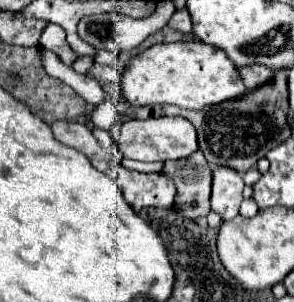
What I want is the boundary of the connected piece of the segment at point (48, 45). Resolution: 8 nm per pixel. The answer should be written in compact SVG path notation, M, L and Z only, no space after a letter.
M50 23L50 25L44 29L42 39L40 39L40 45L42 45L44 49L54 51L54 53L62 59L62 63L68 65L68 67L72 67L74 61L78 59L78 53L74 53L74 51L68 47L68 43L66 43L66 33L64 33L64 29L62 29L62 27L56 27L54 23Z

